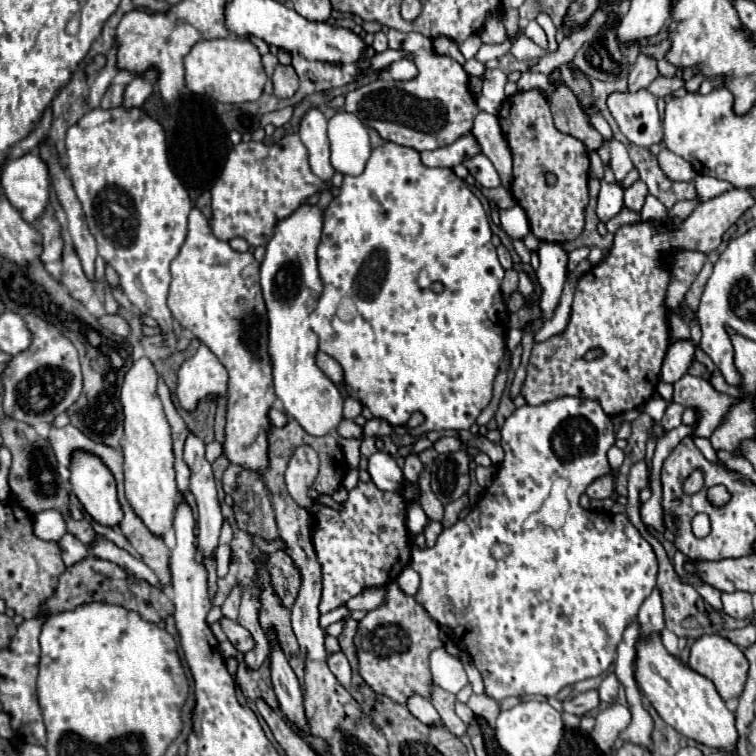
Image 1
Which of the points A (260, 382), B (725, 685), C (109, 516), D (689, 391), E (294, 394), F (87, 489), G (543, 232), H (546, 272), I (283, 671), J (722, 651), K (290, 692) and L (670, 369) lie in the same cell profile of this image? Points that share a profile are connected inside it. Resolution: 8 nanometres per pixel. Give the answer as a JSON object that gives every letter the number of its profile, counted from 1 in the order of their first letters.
{"A":1,"B":2,"C":3,"D":4,"E":5,"F":3,"G":6,"H":7,"I":8,"J":2,"K":8,"L":9}

